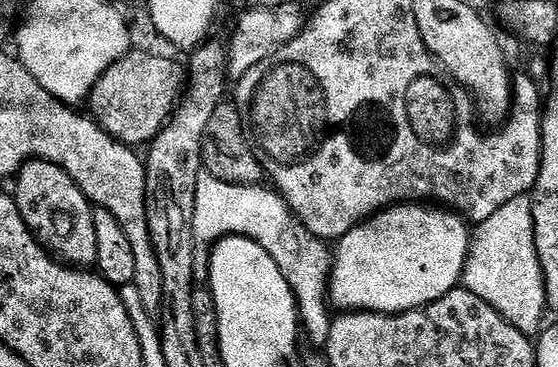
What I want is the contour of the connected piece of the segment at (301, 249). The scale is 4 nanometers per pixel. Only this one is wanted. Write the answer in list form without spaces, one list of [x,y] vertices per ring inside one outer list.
[[[210,174],[200,175],[193,214],[193,234],[196,243],[195,270],[199,274],[208,271],[209,249],[223,237],[247,236],[250,240],[257,241],[271,255],[273,262],[277,262],[277,270],[281,270],[285,282],[289,282],[299,310],[300,325],[311,327],[317,335],[310,338],[310,344],[319,350],[327,346],[327,335],[333,319],[333,312],[329,307],[333,252],[328,241],[314,236],[295,217],[295,211],[278,192],[267,186],[230,184]]]

